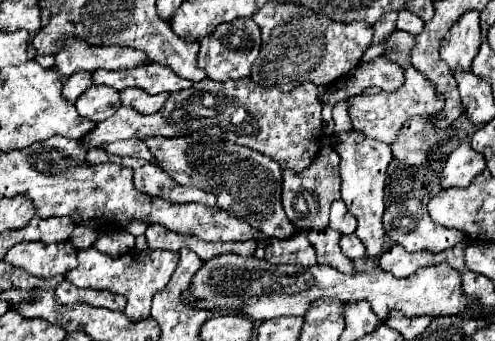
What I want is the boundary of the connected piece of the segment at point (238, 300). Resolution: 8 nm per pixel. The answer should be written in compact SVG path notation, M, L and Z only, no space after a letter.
M224 254L208 260L194 276L190 290L186 292L186 300L198 308L210 308L210 310L244 310L252 320L268 320L278 316L304 316L310 304L318 300L340 300L340 302L370 302L374 314L384 322L386 316L392 310L400 310L406 316L454 316L458 312L466 310L466 298L462 294L462 274L456 268L450 268L448 264L430 266L430 268L418 268L408 278L394 278L382 268L372 268L368 272L358 274L342 274L330 266L300 266L300 264L270 264L268 260L258 260L256 256L244 258L236 254Z

